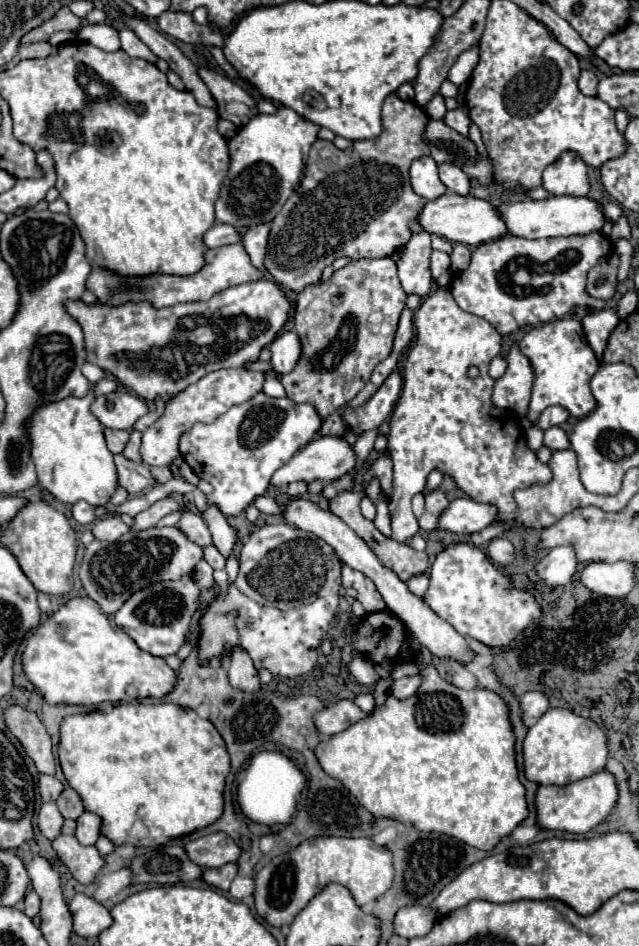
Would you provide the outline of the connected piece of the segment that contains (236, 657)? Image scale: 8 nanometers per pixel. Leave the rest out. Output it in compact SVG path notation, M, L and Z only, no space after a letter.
M233 649L233 655L229 659L229 683L231 687L245 691L245 693L255 693L261 689L259 683L259 675L257 669L253 667L253 661L249 659L249 655L243 649Z

